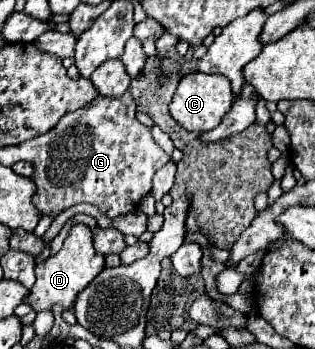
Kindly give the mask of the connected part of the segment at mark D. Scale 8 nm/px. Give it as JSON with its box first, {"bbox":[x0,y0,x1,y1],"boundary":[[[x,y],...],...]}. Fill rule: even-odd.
{"bbox":[24,224,104,312],"boundary":[[[78,224],[64,240],[62,250],[58,254],[48,256],[44,262],[36,266],[36,284],[32,286],[30,296],[24,302],[30,304],[34,312],[42,312],[42,310],[52,312],[56,304],[60,304],[62,310],[72,310],[74,298],[78,298],[78,294],[102,272],[102,268],[104,268],[104,256],[94,252],[92,230],[84,224]]]}

